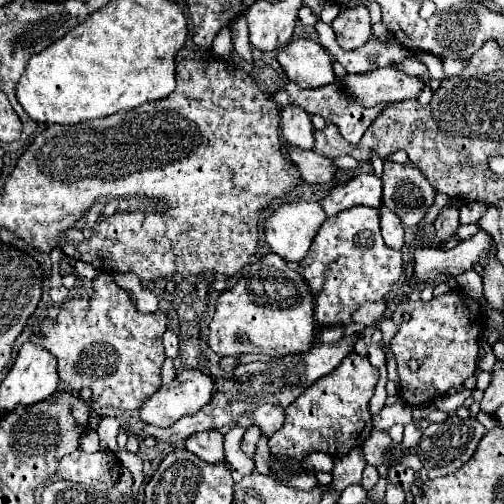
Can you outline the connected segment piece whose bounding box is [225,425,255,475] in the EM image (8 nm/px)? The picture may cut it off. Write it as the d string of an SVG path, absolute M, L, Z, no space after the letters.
M235 425L235 427L225 435L225 455L227 455L227 463L229 463L231 467L235 467L241 475L249 475L249 473L253 473L255 467L253 467L253 459L249 459L249 457L241 451L241 447L239 447L243 433L245 433L245 427Z

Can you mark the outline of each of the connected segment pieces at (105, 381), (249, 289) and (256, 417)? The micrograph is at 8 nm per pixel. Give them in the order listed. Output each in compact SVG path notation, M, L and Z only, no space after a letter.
M101 273L95 281L95 295L83 305L83 299L69 299L61 305L57 321L45 319L39 325L39 333L43 335L41 345L51 351L59 361L59 377L69 385L71 391L81 391L83 387L91 387L93 401L101 407L117 407L121 411L139 411L147 397L151 397L159 389L161 381L161 365L165 361L161 335L169 329L169 315L165 311L157 313L141 313L137 311L133 299L127 291L119 289L111 275Z
M267 253L259 261L245 265L237 273L237 283L231 289L223 291L217 299L217 309L209 325L209 347L219 357L237 357L241 353L285 357L291 353L311 351L317 331L319 325L315 321L315 295L309 291L307 281L297 271L289 269L279 255Z
M259 405L249 419L251 419L251 425L257 425L261 429L261 435L269 437L283 425L285 413L275 405Z

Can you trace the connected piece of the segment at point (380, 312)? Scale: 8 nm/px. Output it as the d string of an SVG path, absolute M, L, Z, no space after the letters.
M377 301L377 303L361 305L359 311L353 313L353 317L357 323L363 323L363 325L379 325L385 317L385 311L387 311L387 305L383 301Z

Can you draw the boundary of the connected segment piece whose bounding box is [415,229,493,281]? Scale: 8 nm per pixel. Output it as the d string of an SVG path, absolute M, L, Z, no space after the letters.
M479 229L477 235L471 239L461 241L453 249L439 249L439 247L417 247L415 249L415 279L429 281L435 279L439 273L457 277L465 271L471 271L481 257L491 255L493 251L493 237L485 229Z

